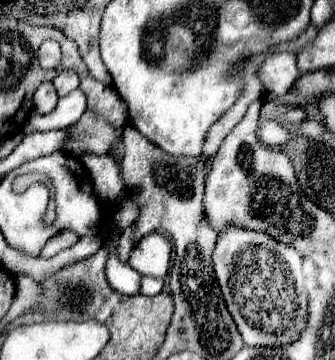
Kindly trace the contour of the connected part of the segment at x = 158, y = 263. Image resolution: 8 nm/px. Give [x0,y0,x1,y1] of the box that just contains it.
[128,234,170,278]

